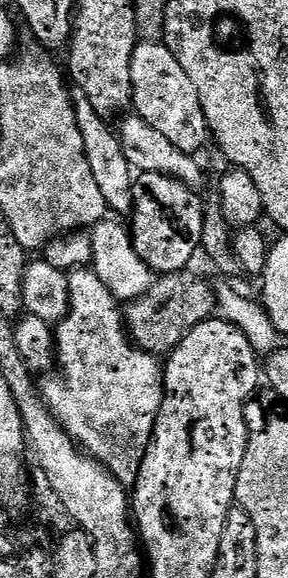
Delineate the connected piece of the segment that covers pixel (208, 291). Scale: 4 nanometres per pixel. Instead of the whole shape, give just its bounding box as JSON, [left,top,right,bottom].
[123,270,218,354]

